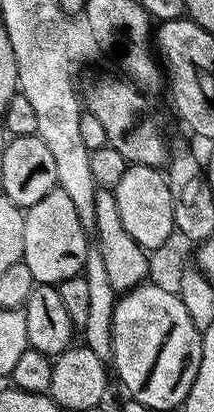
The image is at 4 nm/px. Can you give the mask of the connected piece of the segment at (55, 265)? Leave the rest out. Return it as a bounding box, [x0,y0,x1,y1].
[22,189,90,284]

